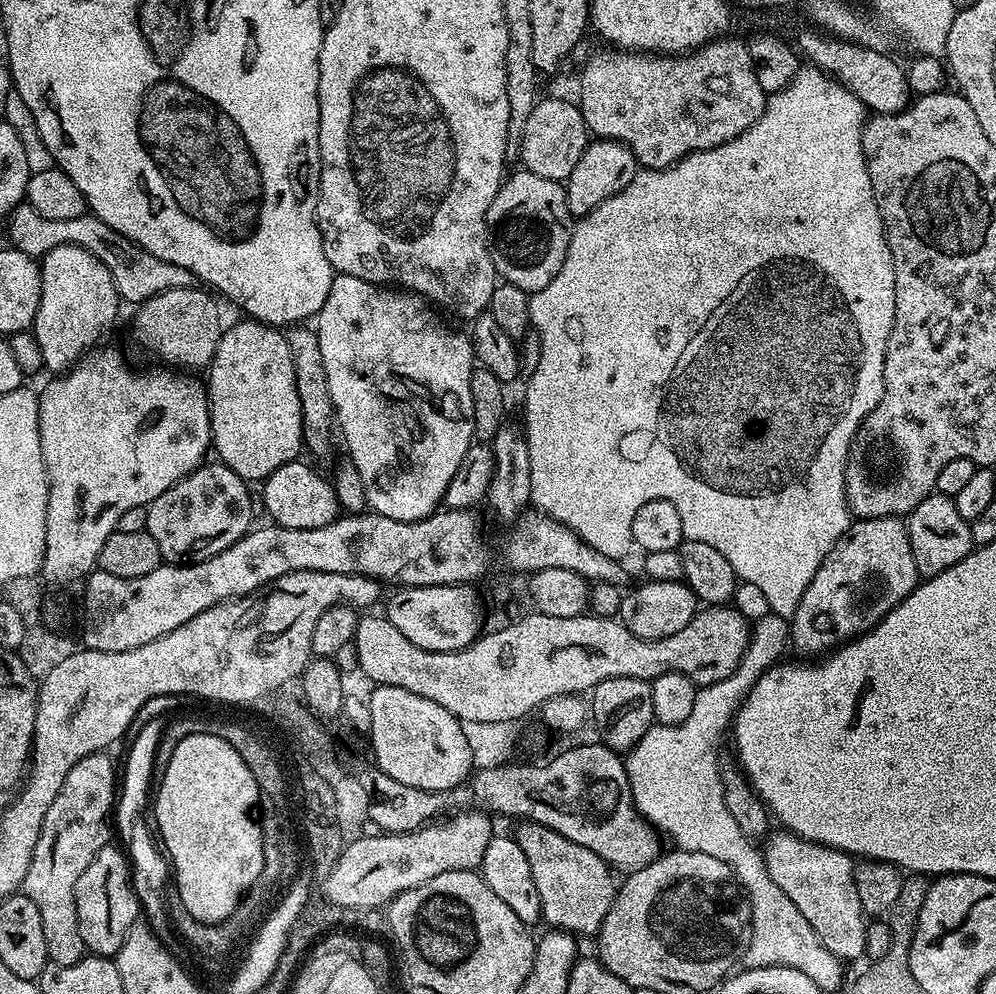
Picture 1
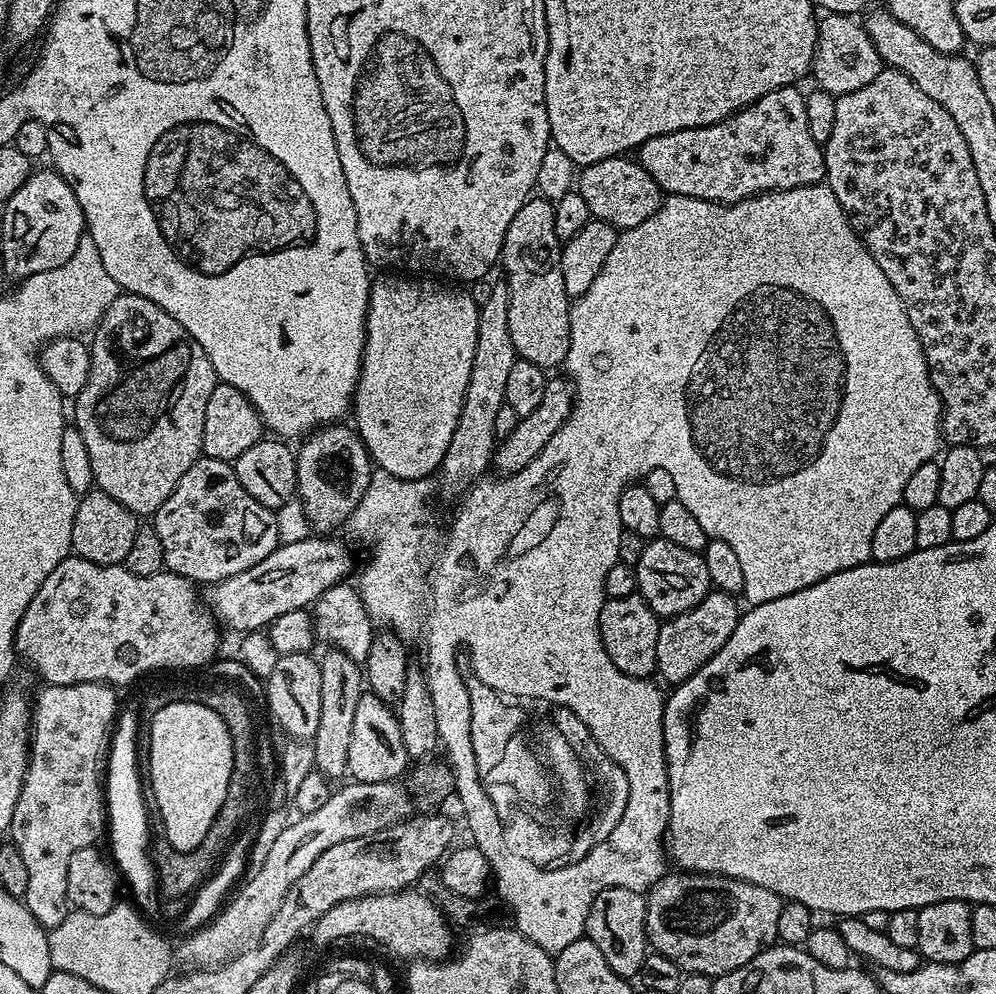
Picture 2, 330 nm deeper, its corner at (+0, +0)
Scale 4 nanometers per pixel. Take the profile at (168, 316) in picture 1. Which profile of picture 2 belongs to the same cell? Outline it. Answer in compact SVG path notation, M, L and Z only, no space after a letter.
M124 292L117 296L114 303L106 310L106 314L100 319L100 323L96 325L92 338L93 340L90 340L92 366L88 381L84 389L74 397L74 404L76 404L76 424L74 426L82 434L82 440L86 442L86 450L90 453L90 466L95 487L110 494L110 498L114 498L116 502L122 502L122 506L126 506L137 518L151 517L162 506L162 502L166 502L166 498L170 498L170 494L174 490L174 486L178 486L182 474L186 474L186 470L190 470L190 466L194 466L194 462L201 459L204 451L202 430L206 426L206 402L210 402L210 394L214 394L218 383L216 371L206 350L202 350L202 346L198 346L198 342L189 334L186 326L182 326L182 322L170 318L170 314L166 314L166 310L162 310L162 306L150 302L150 298L136 296L133 292Z

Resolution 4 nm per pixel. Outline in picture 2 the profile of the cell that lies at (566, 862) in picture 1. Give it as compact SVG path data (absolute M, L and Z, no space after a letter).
M624 888L605 890L590 906L584 927L587 939L592 940L598 950L602 950L606 962L610 962L610 970L622 977L635 977L650 951L646 930L647 909L648 901L641 893Z

